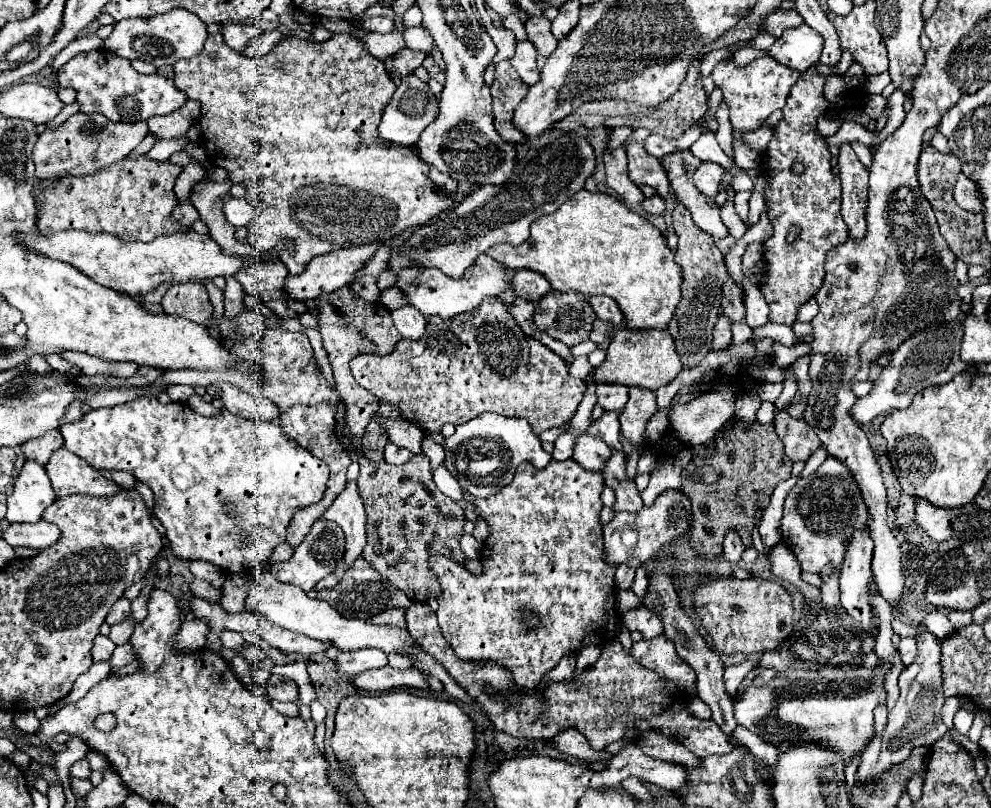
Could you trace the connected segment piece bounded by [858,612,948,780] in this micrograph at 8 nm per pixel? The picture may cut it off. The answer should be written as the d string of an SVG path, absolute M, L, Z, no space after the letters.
M898 612L898 618L906 624L918 626L918 654L910 666L906 666L898 678L900 686L900 698L896 706L888 714L888 724L880 734L874 734L860 756L858 764L858 776L862 780L874 778L878 774L884 774L892 764L900 764L910 756L910 750L916 746L932 746L936 740L940 740L948 728L942 722L942 706L944 706L944 690L942 690L942 664L940 664L940 646L942 642L928 632L920 622L910 620L908 616Z

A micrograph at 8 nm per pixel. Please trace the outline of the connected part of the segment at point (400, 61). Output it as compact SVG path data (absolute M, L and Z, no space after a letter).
M404 48L402 52L398 52L396 56L390 56L388 60L384 60L388 72L392 76L398 76L398 78L404 78L408 74L412 74L414 68L422 66L424 58L428 56L428 52L416 52L416 50L410 50L410 48Z

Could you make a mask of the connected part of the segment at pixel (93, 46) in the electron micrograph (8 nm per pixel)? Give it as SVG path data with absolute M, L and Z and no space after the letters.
M90 33L70 42L52 61L51 67L54 71L54 76L50 88L57 90L57 72L68 60L72 59L76 54L98 50L99 48L102 49L103 46L104 41L100 39L96 33Z

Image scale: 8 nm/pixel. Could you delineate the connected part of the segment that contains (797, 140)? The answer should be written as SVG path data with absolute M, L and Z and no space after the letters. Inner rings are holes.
M812 66L790 90L784 106L784 116L774 128L774 136L762 154L762 168L766 180L766 206L768 218L774 226L774 234L764 242L766 278L760 282L760 290L770 306L770 322L792 326L798 308L816 296L824 282L824 258L828 250L848 240L846 224L840 216L841 181L832 174L830 150L826 140L816 132L816 120L830 108L824 98L826 78ZM794 162L804 164L802 174L794 174ZM790 226L800 226L802 232L794 244L786 242Z

